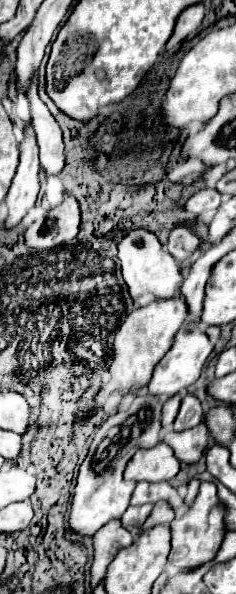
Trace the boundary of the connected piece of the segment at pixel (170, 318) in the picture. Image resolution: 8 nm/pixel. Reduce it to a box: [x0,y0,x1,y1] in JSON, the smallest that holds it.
[81,297,187,423]

